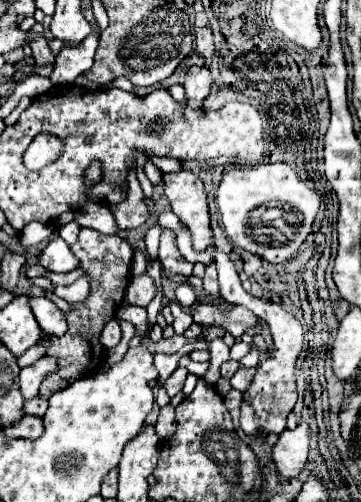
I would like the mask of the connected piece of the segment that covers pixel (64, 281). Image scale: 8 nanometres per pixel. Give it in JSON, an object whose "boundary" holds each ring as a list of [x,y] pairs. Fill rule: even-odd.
{"boundary":[[[77,268],[76,270],[73,270],[68,273],[53,273],[48,271],[45,274],[45,277],[50,279],[53,283],[57,285],[69,286],[69,284],[71,284],[72,282],[74,282],[76,279],[83,275],[86,275],[85,272],[82,269]]]}

